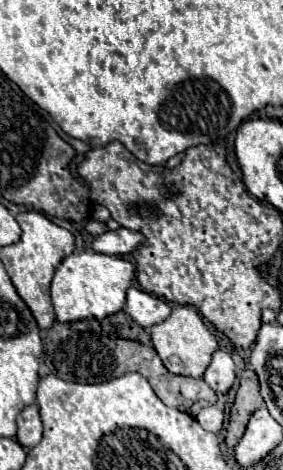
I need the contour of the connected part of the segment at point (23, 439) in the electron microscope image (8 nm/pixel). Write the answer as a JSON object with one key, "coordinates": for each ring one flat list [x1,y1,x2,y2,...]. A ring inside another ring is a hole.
{"coordinates":[[32,404,32,406,22,410,22,414,18,418,16,440,26,450,34,448,42,440,42,422,40,422,40,414,38,414,38,406,36,404]]}

